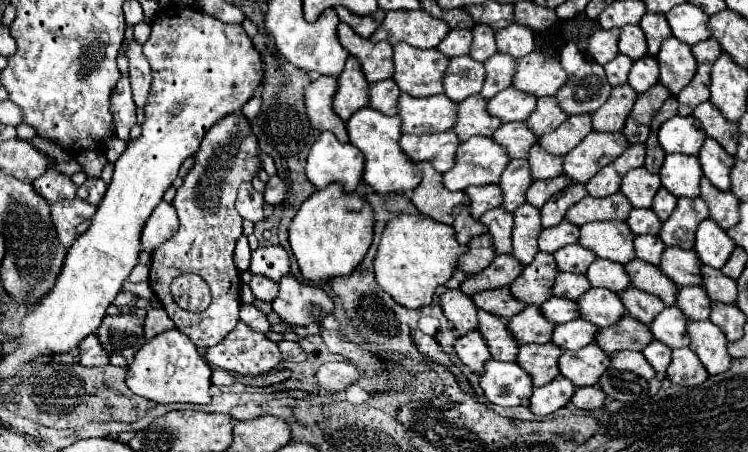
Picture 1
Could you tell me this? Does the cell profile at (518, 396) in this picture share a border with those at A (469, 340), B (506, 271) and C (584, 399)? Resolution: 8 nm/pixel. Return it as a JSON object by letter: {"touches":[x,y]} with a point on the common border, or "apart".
{"A":{"touches":[483,365]},"B":"apart","C":"apart"}

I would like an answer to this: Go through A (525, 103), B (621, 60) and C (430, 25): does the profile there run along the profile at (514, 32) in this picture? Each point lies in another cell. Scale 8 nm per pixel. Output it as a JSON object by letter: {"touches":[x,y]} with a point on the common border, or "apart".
{"A":"apart","B":"apart","C":"apart"}

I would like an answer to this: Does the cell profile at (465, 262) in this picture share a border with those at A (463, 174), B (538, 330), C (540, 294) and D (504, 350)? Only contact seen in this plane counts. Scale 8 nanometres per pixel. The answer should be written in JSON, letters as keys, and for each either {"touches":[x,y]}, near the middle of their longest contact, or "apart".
{"A":"apart","B":"apart","C":"apart","D":"apart"}

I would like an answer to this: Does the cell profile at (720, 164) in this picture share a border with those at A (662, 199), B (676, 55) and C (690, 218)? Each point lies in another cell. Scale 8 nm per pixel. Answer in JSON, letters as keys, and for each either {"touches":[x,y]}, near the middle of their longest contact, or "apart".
{"A":"apart","B":"apart","C":"apart"}

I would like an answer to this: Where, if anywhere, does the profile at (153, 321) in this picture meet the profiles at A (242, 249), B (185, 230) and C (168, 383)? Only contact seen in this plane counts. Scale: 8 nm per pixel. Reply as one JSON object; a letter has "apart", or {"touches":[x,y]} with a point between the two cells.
{"A":"apart","B":{"touches":[168,316]},"C":{"touches":[160,333]}}

